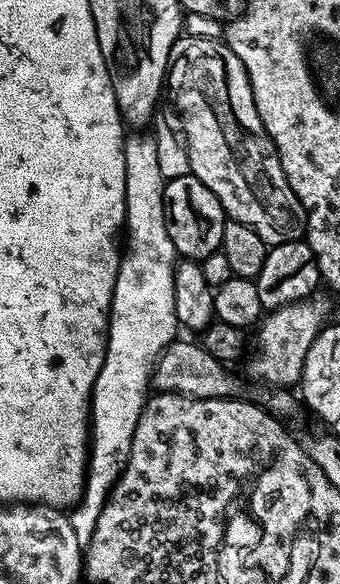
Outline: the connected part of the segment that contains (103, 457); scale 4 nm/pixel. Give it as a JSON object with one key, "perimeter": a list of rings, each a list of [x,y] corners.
{"perimeter":[[[140,131],[133,132],[131,136],[124,142],[124,158],[126,159],[126,215],[124,216],[124,229],[126,230],[126,240],[122,245],[122,256],[120,258],[120,266],[118,267],[118,275],[114,283],[114,291],[112,292],[112,302],[108,308],[108,342],[106,343],[106,355],[102,363],[102,371],[98,371],[98,379],[94,379],[94,387],[92,388],[92,408],[90,410],[90,428],[88,430],[88,474],[84,480],[84,490],[79,501],[71,506],[68,518],[70,519],[70,527],[74,527],[74,536],[78,539],[81,547],[87,547],[90,539],[94,535],[94,527],[98,525],[98,515],[102,515],[102,507],[106,503],[108,493],[112,490],[113,483],[120,477],[124,465],[128,461],[130,455],[130,447],[134,443],[134,427],[138,427],[138,419],[142,415],[142,407],[146,400],[146,394],[149,392],[152,384],[152,371],[156,367],[156,358],[160,352],[174,340],[177,340],[178,324],[176,322],[174,311],[174,279],[175,269],[178,264],[178,254],[174,243],[170,243],[170,234],[166,232],[166,215],[164,214],[164,204],[162,203],[162,195],[164,194],[165,178],[162,175],[162,167],[158,167],[158,151],[156,150],[155,136],[148,135]]]}

